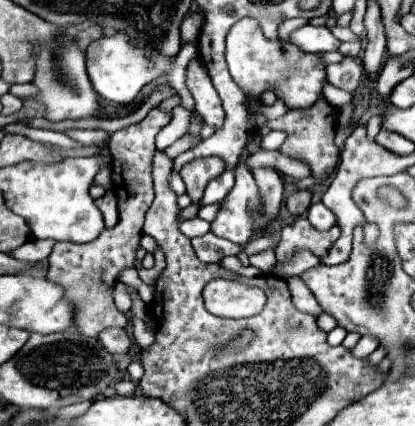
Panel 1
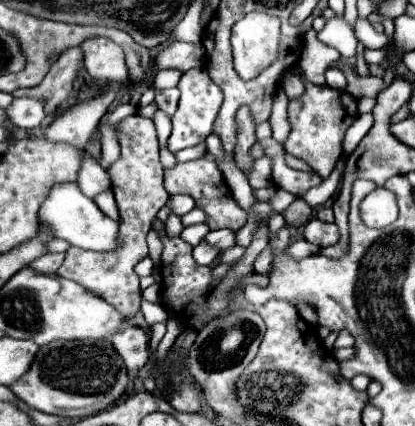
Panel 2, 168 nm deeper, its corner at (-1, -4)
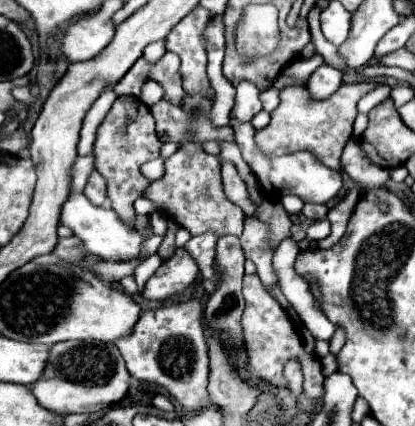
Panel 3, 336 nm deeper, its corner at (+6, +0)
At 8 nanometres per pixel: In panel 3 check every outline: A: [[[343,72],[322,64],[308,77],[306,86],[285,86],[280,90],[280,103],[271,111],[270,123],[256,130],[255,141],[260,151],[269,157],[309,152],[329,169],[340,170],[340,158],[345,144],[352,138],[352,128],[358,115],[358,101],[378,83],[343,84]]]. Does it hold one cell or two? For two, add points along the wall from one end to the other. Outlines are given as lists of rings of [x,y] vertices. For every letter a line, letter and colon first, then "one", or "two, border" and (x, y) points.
A: two, border (342, 84), (330, 95), (319, 99), (308, 92), (306, 85)

